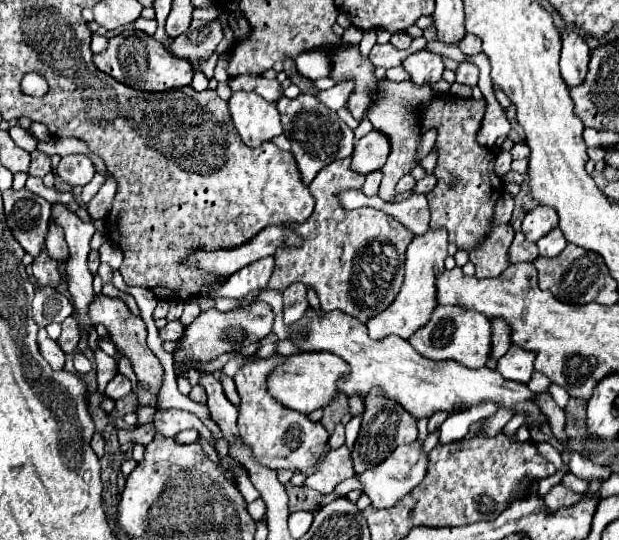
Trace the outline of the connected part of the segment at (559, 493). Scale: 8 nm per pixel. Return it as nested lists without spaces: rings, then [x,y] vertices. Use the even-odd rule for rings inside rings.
[[[557,484],[553,486],[543,498],[545,498],[545,506],[549,512],[557,512],[561,506],[572,506],[585,497],[583,493],[575,493],[571,488]]]

